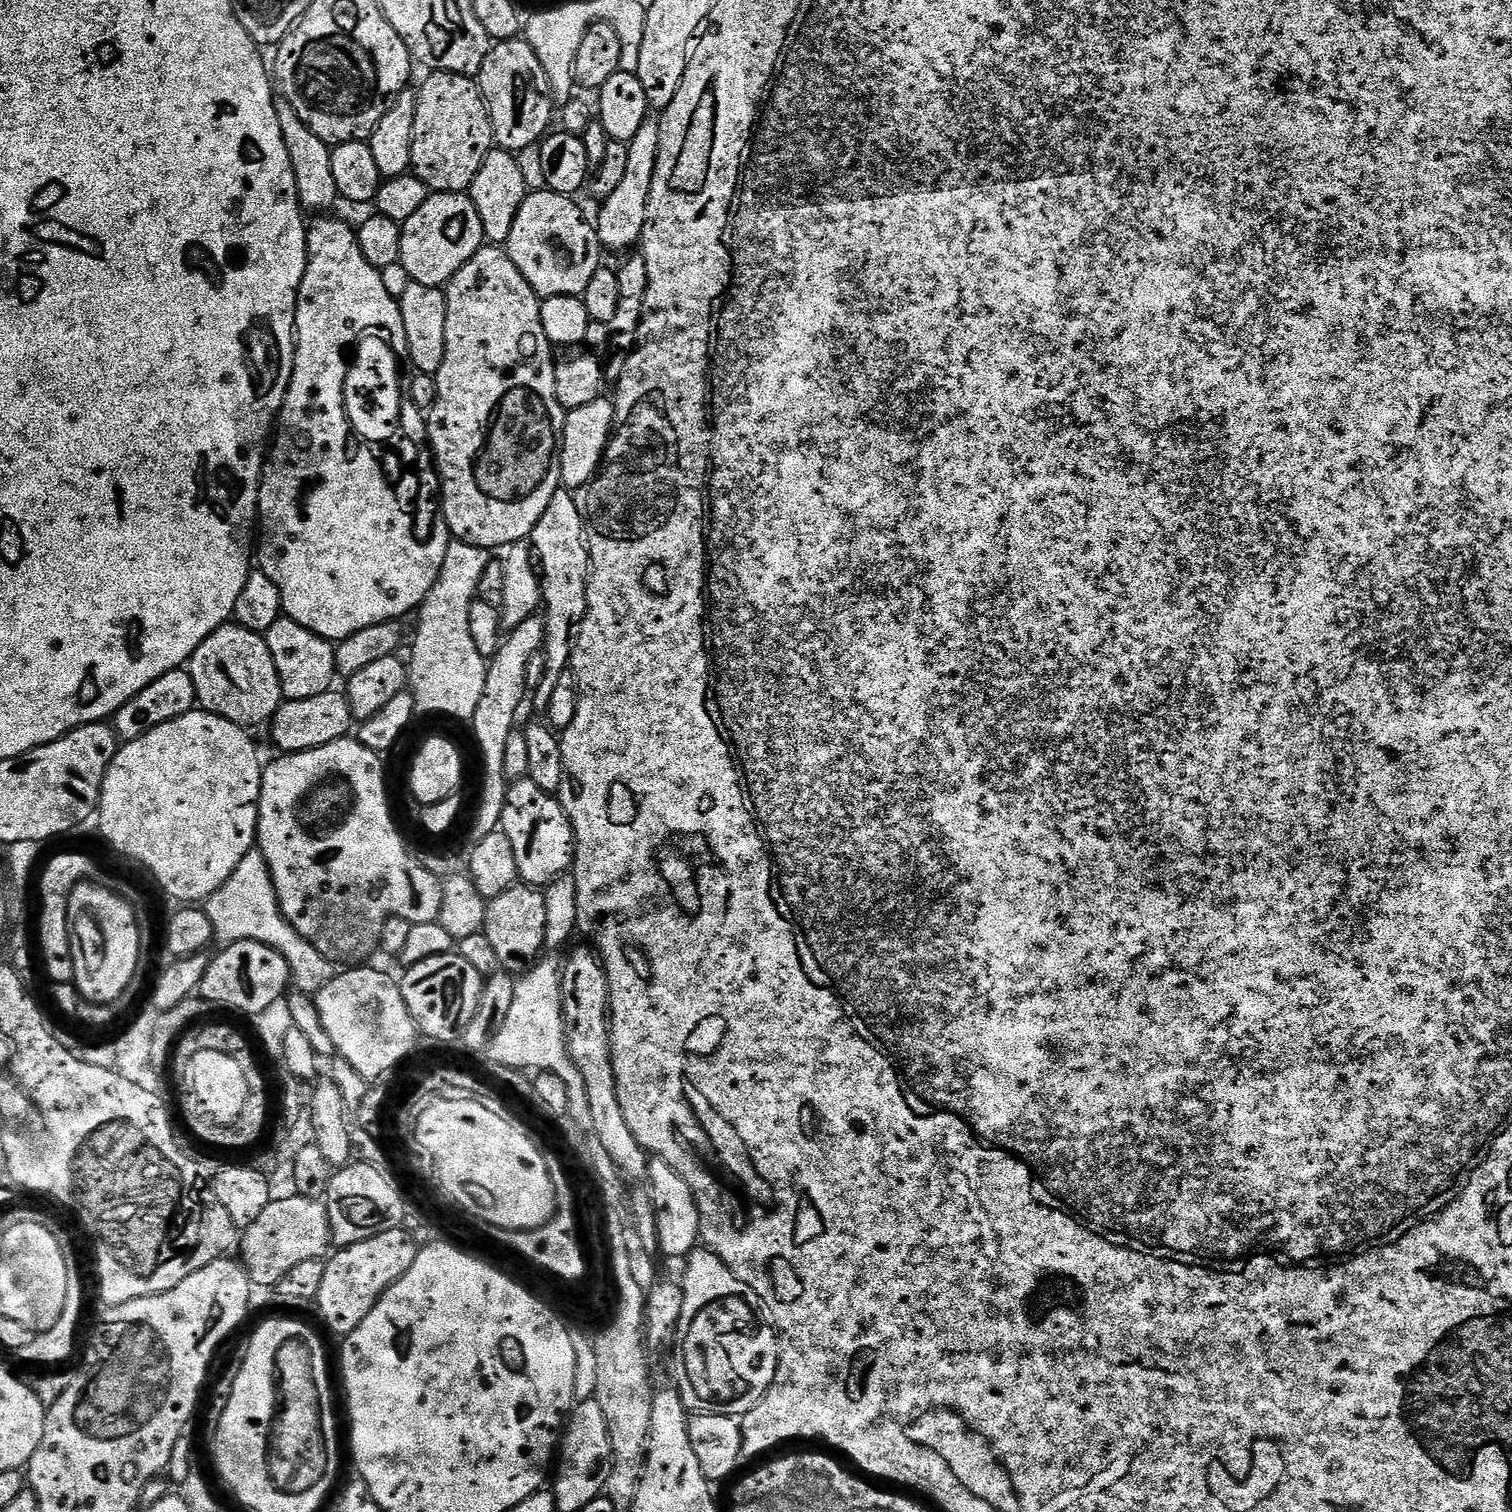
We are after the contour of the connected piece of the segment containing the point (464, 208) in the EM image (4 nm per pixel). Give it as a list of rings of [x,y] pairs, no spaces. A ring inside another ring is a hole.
[[[437,192],[429,195],[414,215],[406,222],[406,230],[401,234],[401,252],[399,264],[406,266],[406,274],[410,274],[413,284],[422,286],[434,286],[439,288],[447,285],[479,248],[485,247],[484,231],[482,230],[482,218],[478,218],[478,210],[474,206],[471,195],[463,192]]]

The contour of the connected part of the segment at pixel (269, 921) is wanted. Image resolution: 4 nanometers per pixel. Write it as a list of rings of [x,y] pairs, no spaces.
[[[259,850],[248,852],[246,858],[238,862],[234,874],[230,874],[225,884],[208,897],[206,911],[215,939],[219,942],[221,940],[221,945],[253,940],[262,942],[282,954],[282,958],[286,958],[288,963],[288,974],[297,993],[318,993],[338,975],[337,965],[318,950],[314,950],[314,946],[310,946],[310,942],[306,942],[306,938],[302,938],[302,934],[298,934],[298,930],[294,930],[294,926],[286,922],[276,897],[268,863]]]

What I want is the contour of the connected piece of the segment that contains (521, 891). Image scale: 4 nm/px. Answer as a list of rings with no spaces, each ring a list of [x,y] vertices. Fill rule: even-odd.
[[[517,886],[488,901],[484,933],[498,954],[501,969],[509,974],[523,974],[532,968],[545,951],[546,898],[541,889]]]

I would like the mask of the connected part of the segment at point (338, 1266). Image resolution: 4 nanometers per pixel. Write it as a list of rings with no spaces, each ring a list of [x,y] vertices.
[[[398,1227],[386,1230],[386,1234],[366,1238],[366,1242],[354,1242],[348,1248],[339,1249],[335,1253],[337,1256],[333,1255],[324,1265],[322,1290],[318,1290],[314,1301],[315,1307],[320,1307],[325,1326],[337,1332],[337,1337],[349,1336],[360,1325],[362,1318],[374,1310],[384,1291],[398,1282],[406,1270],[410,1270],[410,1262],[414,1262],[418,1251],[415,1242],[412,1234]]]

